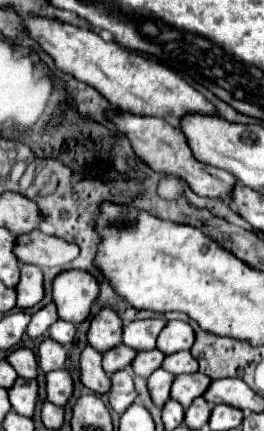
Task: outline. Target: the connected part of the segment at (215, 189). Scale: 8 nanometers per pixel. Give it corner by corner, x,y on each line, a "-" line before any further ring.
110,112
108,118
112,120
114,126
118,126
132,142
136,154
140,156
140,160
144,160
152,170
162,172
162,174
174,174
182,180
188,182
188,186
194,190
194,194
204,196
204,198
230,198
232,196
232,188
236,186
236,178
220,168
202,164
194,158
188,140
184,136
184,132
180,128
170,126
166,120
158,120
158,118
132,118
132,114
120,114
120,112

